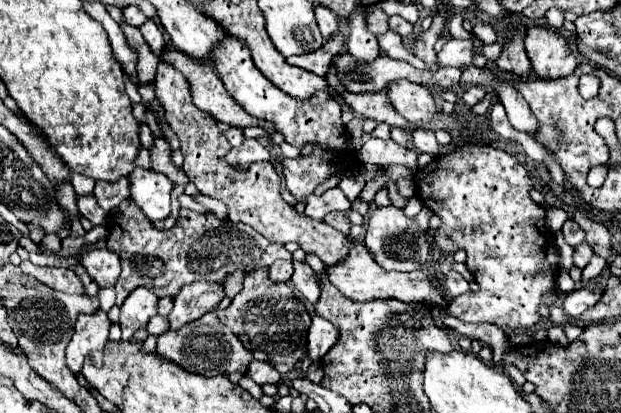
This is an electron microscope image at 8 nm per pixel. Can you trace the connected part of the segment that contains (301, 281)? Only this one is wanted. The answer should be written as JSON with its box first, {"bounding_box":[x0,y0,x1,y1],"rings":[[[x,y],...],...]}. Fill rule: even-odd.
{"bounding_box":[291,261,321,303],"rings":[[[295,261],[295,271],[293,271],[293,277],[291,277],[293,285],[297,287],[297,291],[309,301],[309,303],[317,303],[319,301],[319,295],[321,295],[321,289],[319,289],[319,283],[315,279],[315,271],[307,265],[307,263],[301,263],[301,261]]]}

